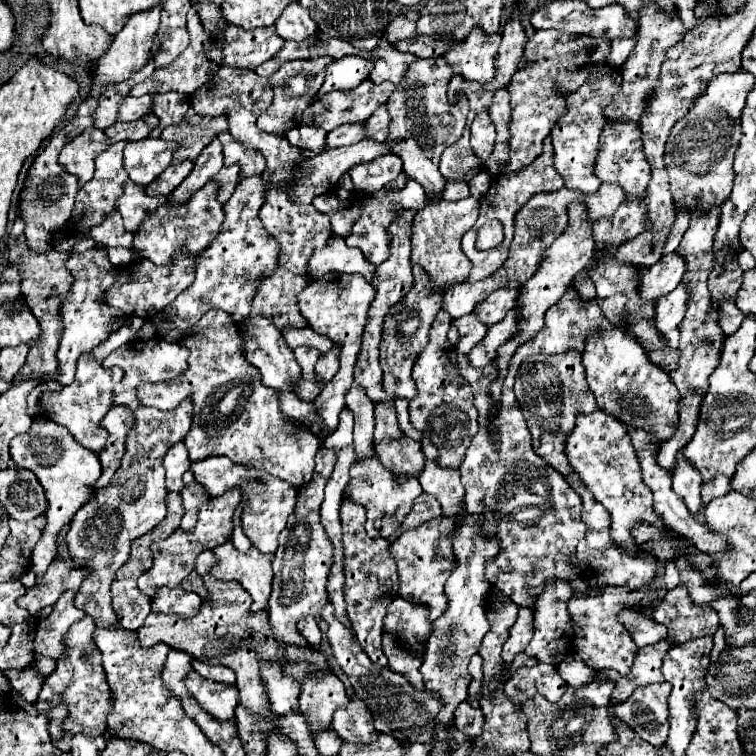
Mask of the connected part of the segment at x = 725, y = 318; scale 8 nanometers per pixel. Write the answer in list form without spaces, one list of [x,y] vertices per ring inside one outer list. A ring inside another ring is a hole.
[[[724,301],[720,305],[720,327],[724,331],[724,335],[734,333],[734,329],[738,329],[738,325],[742,323],[744,313],[732,303],[732,301]]]

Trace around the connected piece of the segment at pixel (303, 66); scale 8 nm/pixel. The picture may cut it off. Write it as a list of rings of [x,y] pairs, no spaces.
[[[324,57],[324,59],[306,59],[306,61],[286,61],[282,65],[282,69],[278,69],[278,73],[270,75],[268,81],[270,81],[272,89],[274,89],[274,101],[266,109],[266,113],[260,115],[258,129],[282,137],[290,129],[294,129],[294,125],[300,125],[304,109],[310,105],[310,101],[314,101],[318,89],[324,83],[324,75],[326,75],[324,69],[326,69],[328,61],[332,61],[332,59]]]

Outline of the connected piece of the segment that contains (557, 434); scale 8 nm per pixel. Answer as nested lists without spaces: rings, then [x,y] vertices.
[[[572,349],[570,355],[562,355],[562,359],[546,359],[546,363],[542,363],[544,369],[538,369],[542,371],[544,375],[518,375],[516,383],[514,383],[514,393],[516,393],[516,399],[520,403],[520,409],[524,413],[524,419],[528,421],[528,429],[532,433],[532,441],[534,441],[534,451],[548,463],[552,465],[564,479],[568,479],[570,475],[574,475],[574,469],[568,461],[568,455],[564,451],[566,447],[566,439],[570,437],[572,429],[574,429],[574,423],[576,423],[576,417],[578,415],[588,415],[596,409],[600,409],[594,393],[590,391],[590,385],[586,383],[586,369],[582,365],[582,353]]]

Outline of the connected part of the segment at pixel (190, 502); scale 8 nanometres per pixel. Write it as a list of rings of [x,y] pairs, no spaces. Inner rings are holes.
[[[186,471],[184,473],[184,489],[180,491],[182,499],[184,499],[184,517],[182,517],[182,523],[180,527],[190,533],[190,529],[194,529],[196,521],[198,521],[198,511],[200,507],[210,501],[210,495],[206,493],[206,489],[194,479],[192,471]]]

